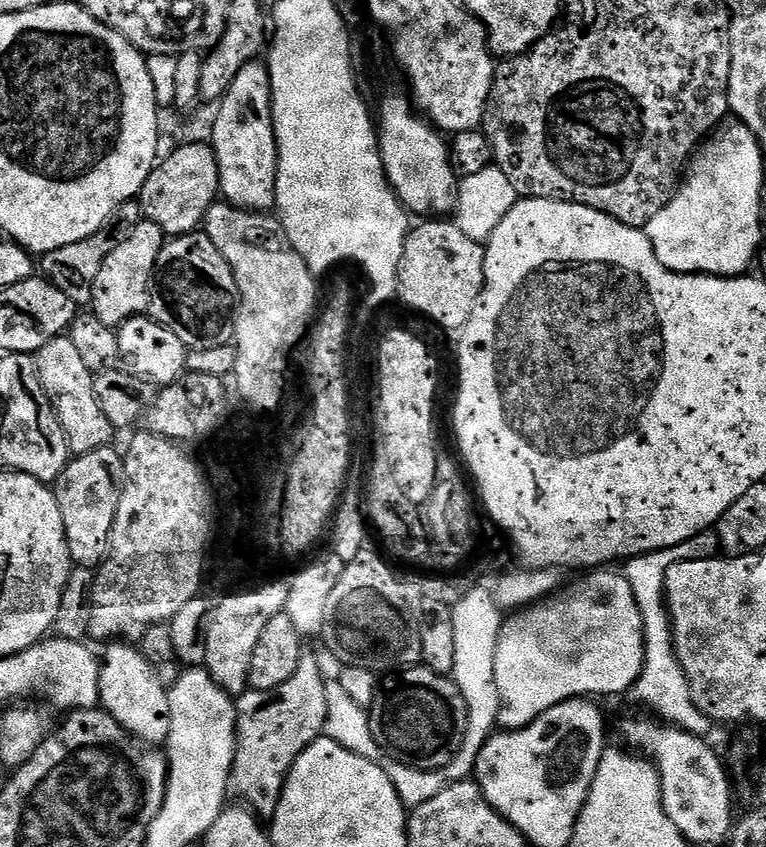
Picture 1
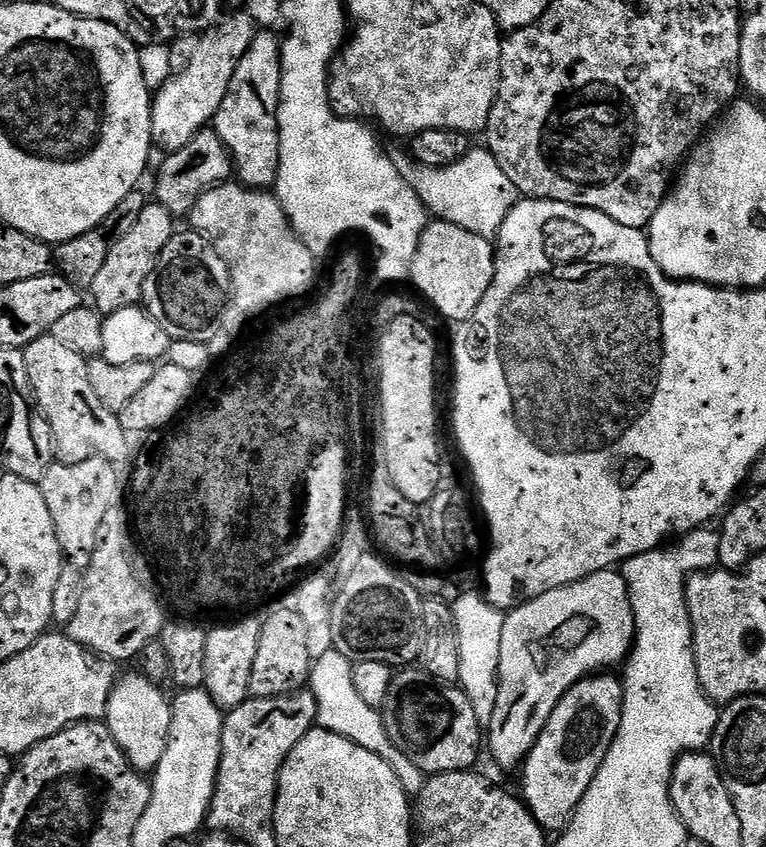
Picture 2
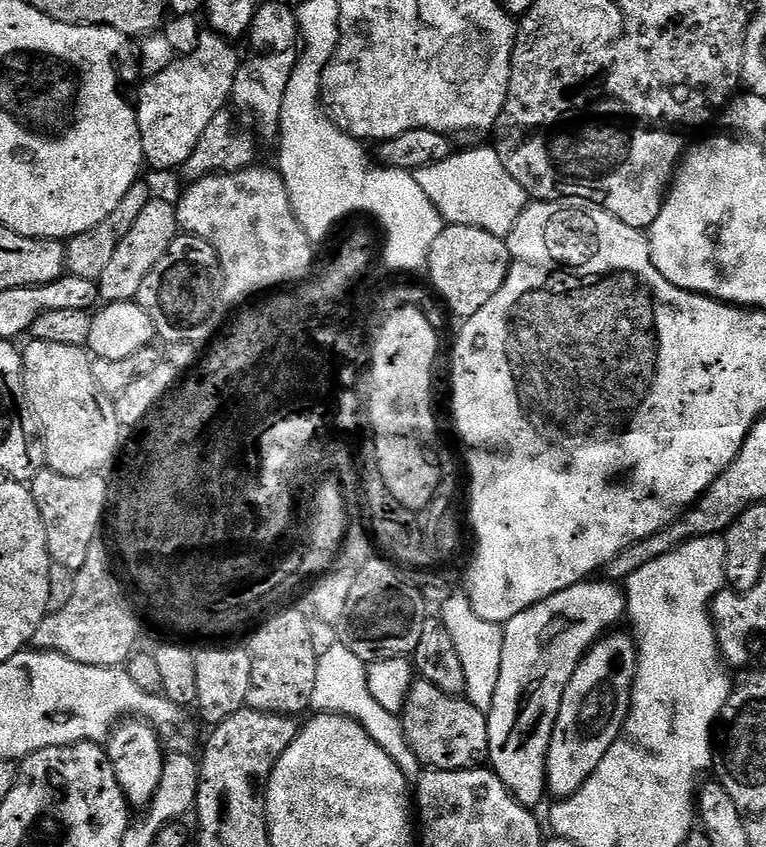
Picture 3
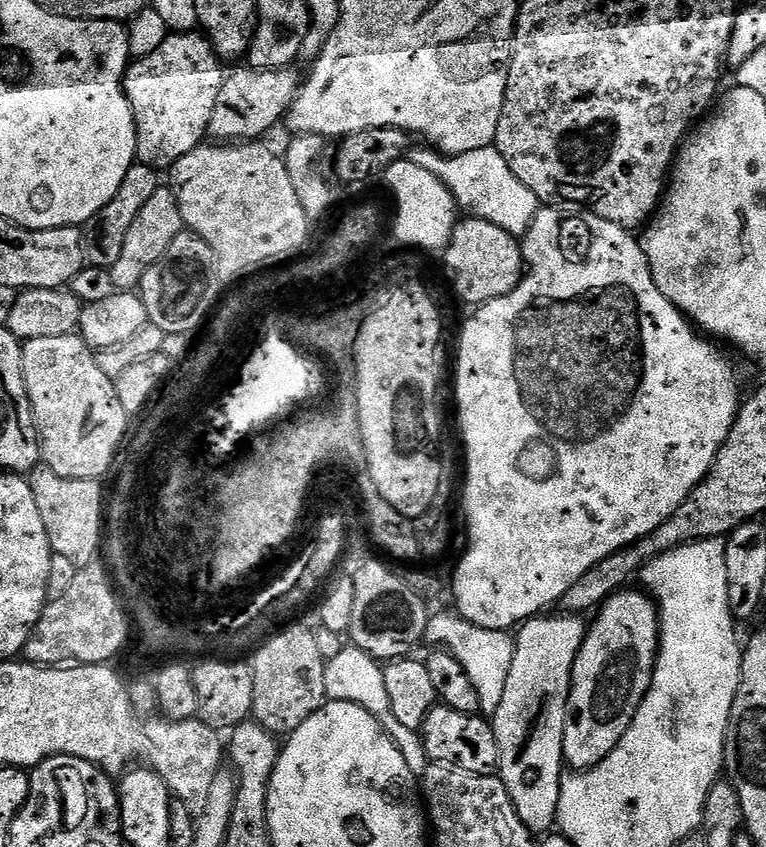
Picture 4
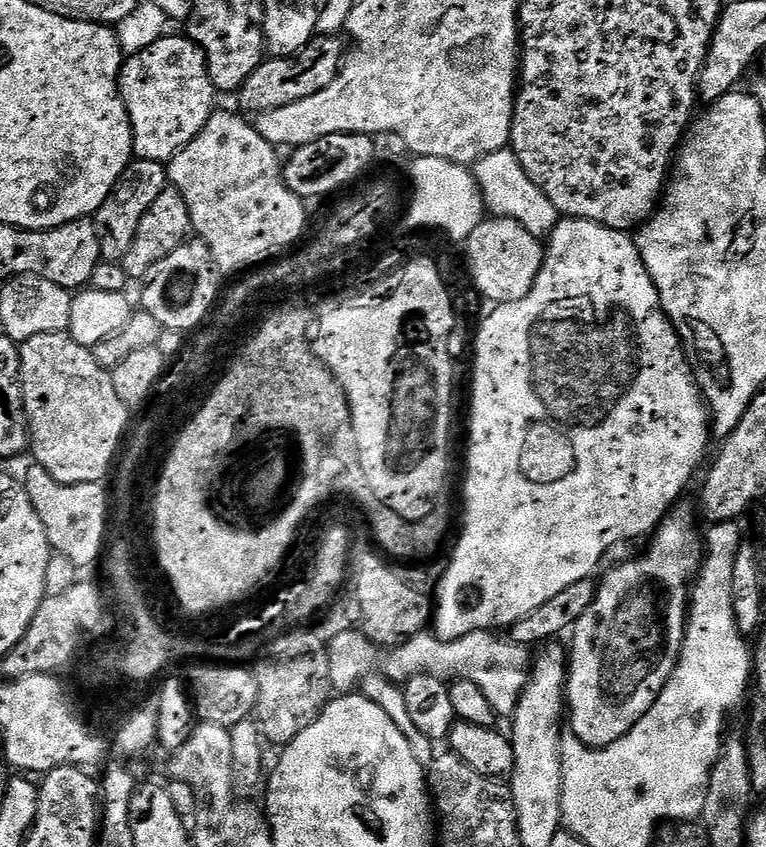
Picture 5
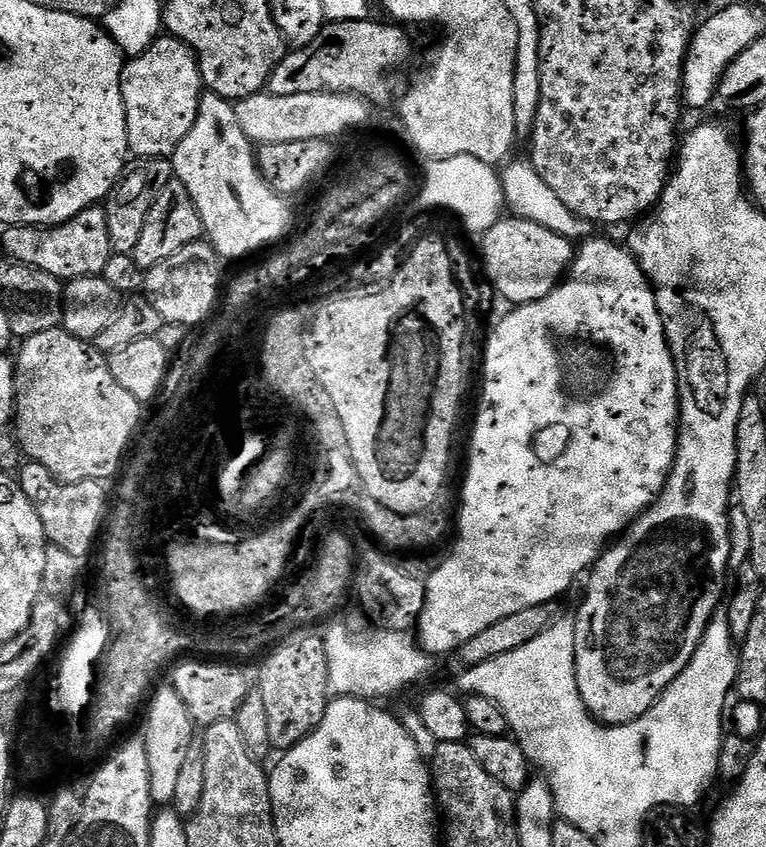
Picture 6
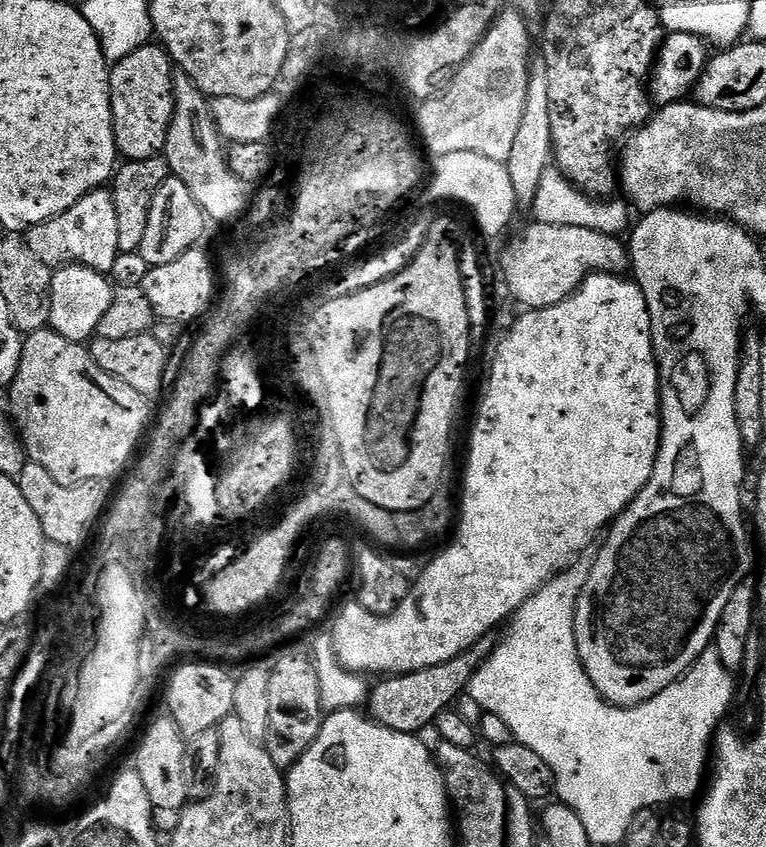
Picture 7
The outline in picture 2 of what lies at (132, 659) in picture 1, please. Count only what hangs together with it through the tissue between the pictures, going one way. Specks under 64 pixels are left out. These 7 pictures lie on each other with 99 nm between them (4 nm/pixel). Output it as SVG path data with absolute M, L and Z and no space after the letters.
M121 675L108 699L106 723L114 742L126 754L133 768L141 774L155 773L162 754L166 754L168 735L172 725L172 706L169 697L164 697L157 685L151 684L145 676Z

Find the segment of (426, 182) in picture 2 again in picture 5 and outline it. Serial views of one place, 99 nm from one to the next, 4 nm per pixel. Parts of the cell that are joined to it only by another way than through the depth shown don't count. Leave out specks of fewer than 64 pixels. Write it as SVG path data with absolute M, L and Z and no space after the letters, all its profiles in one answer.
M511 147L498 150L489 156L483 156L474 165L476 185L480 187L480 193L484 196L485 209L490 210L491 215L496 218L507 218L518 222L530 234L541 238L547 237L548 233L556 226L558 213L554 202L530 182L526 170L518 162L518 158L512 153Z

